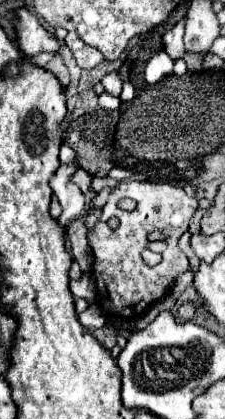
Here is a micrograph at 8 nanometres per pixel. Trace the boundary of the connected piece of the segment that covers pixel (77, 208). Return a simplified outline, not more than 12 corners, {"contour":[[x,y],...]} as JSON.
{"contour":[[79,163],[59,165],[59,203],[57,219],[67,227],[85,213],[85,201],[71,175]]}

